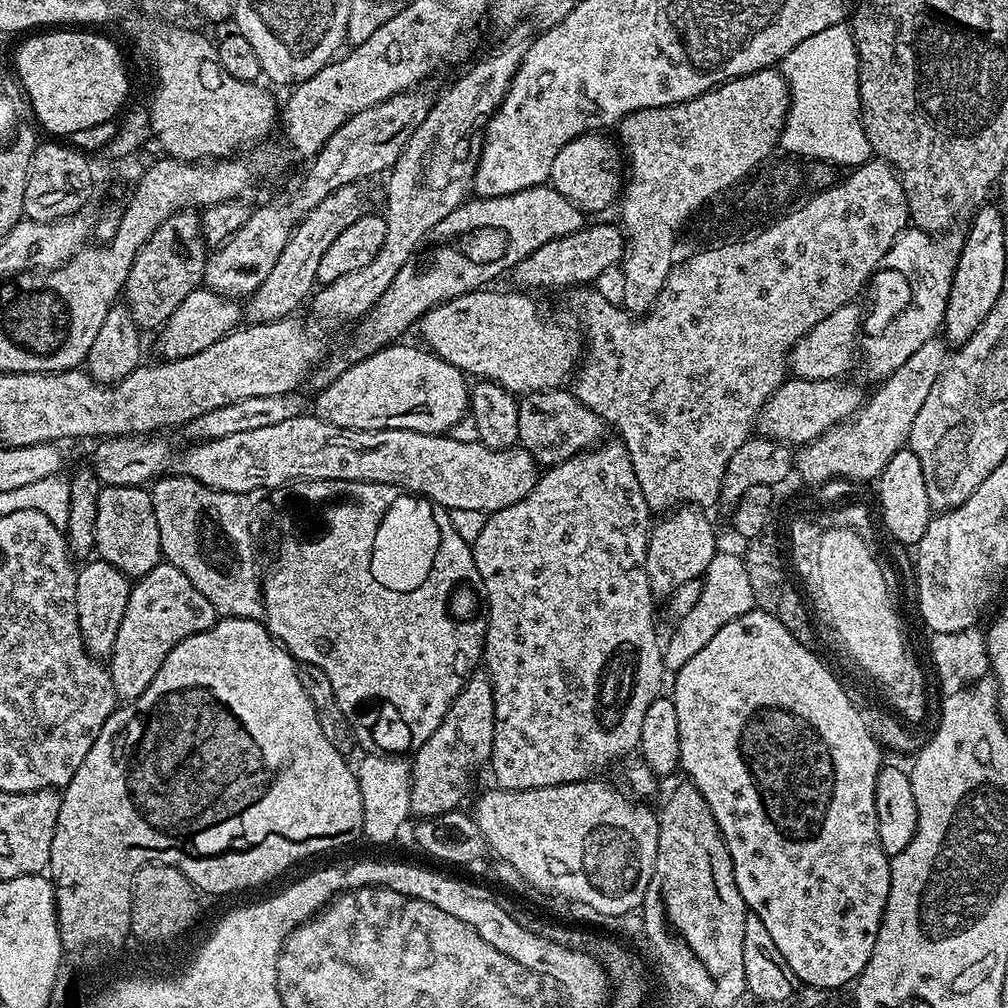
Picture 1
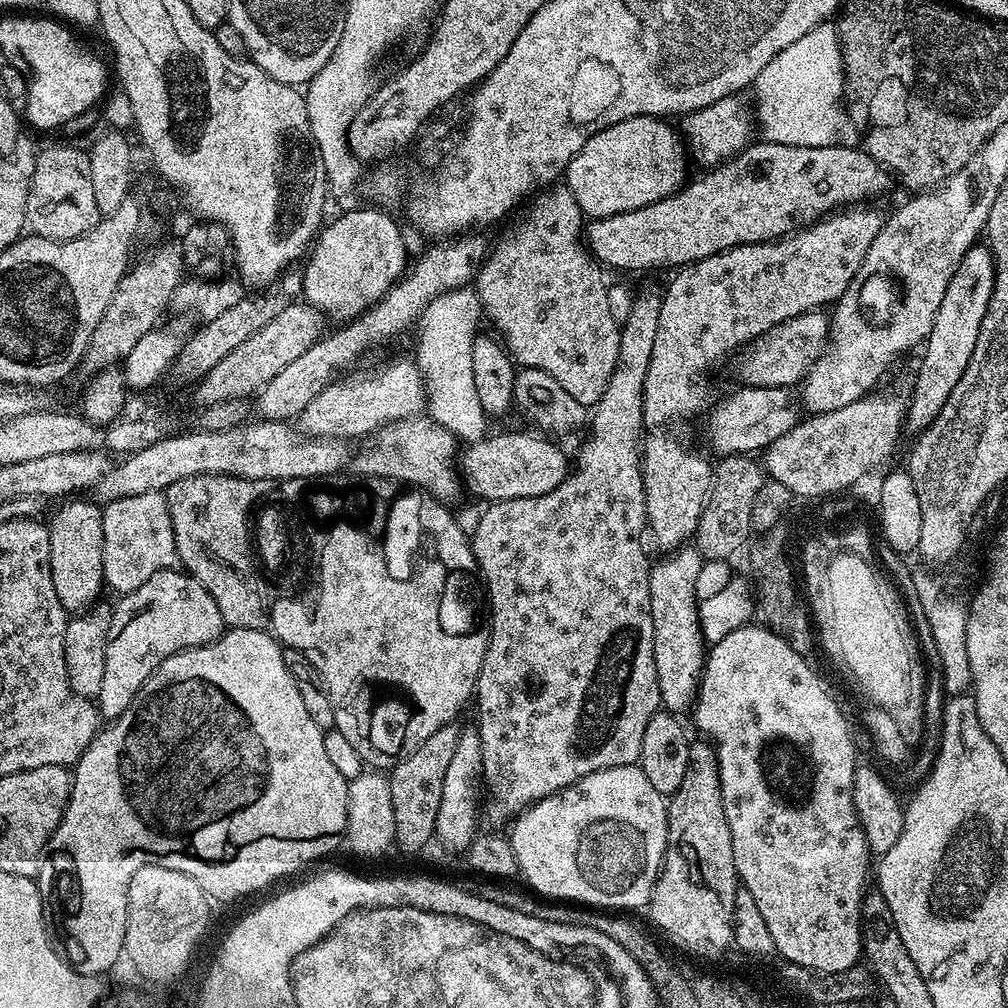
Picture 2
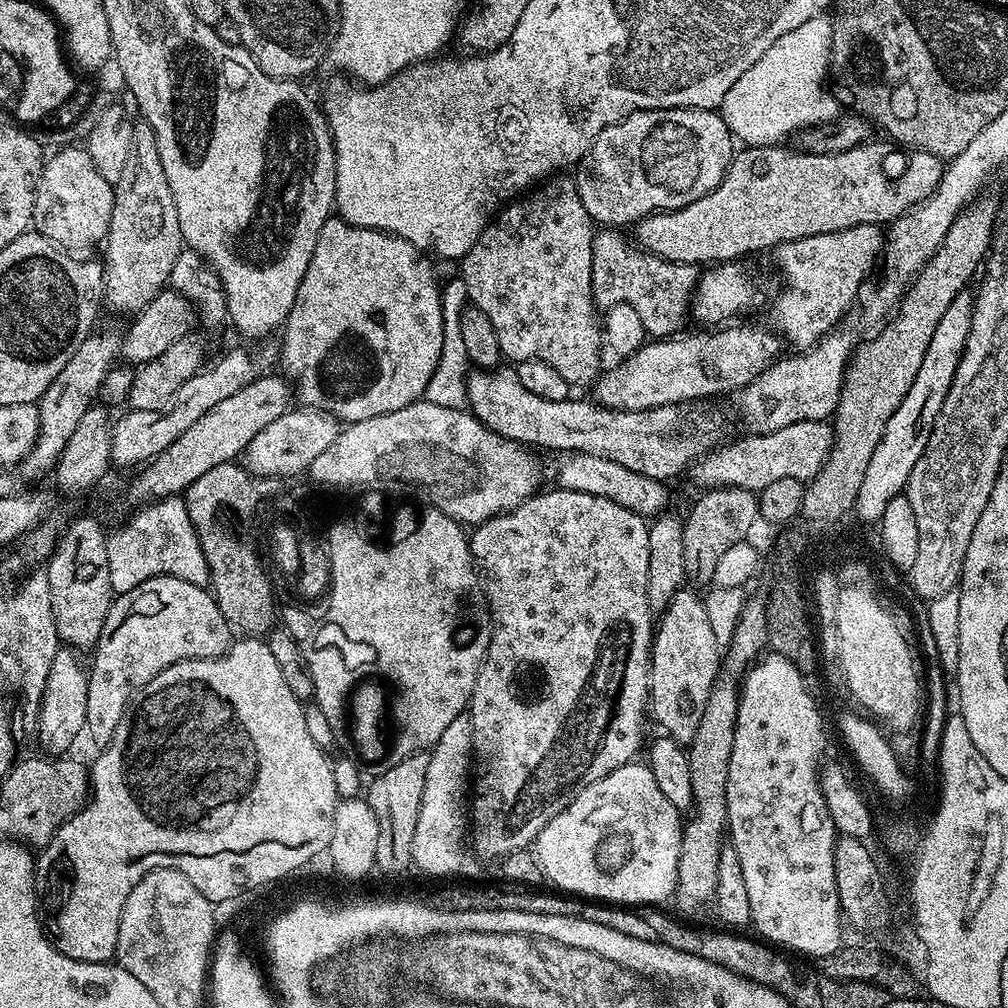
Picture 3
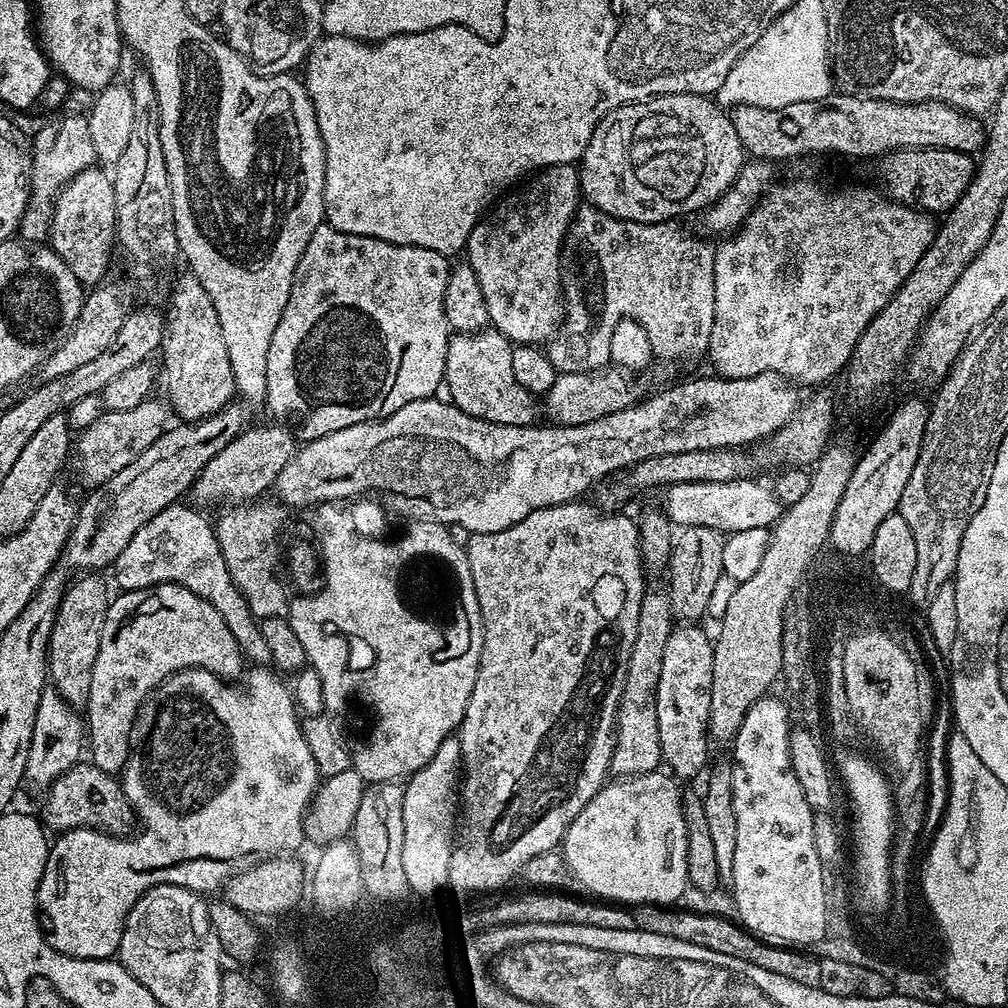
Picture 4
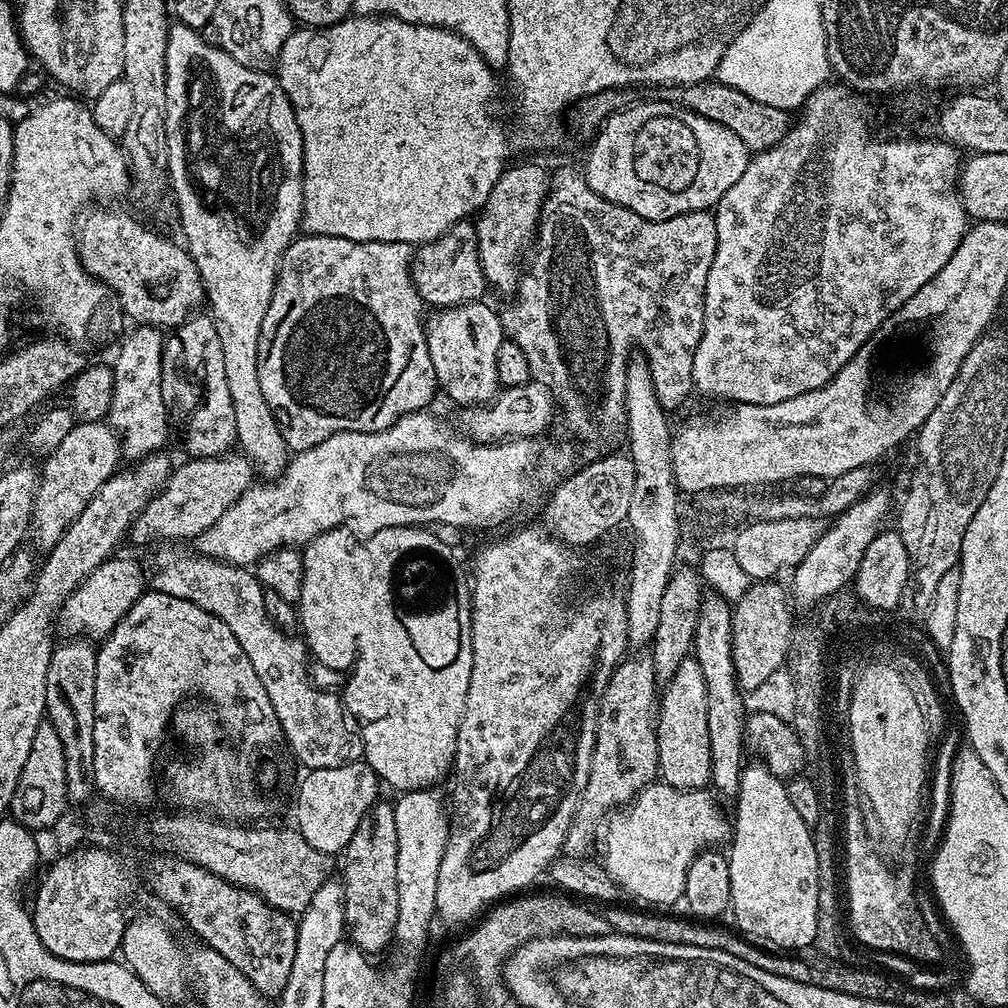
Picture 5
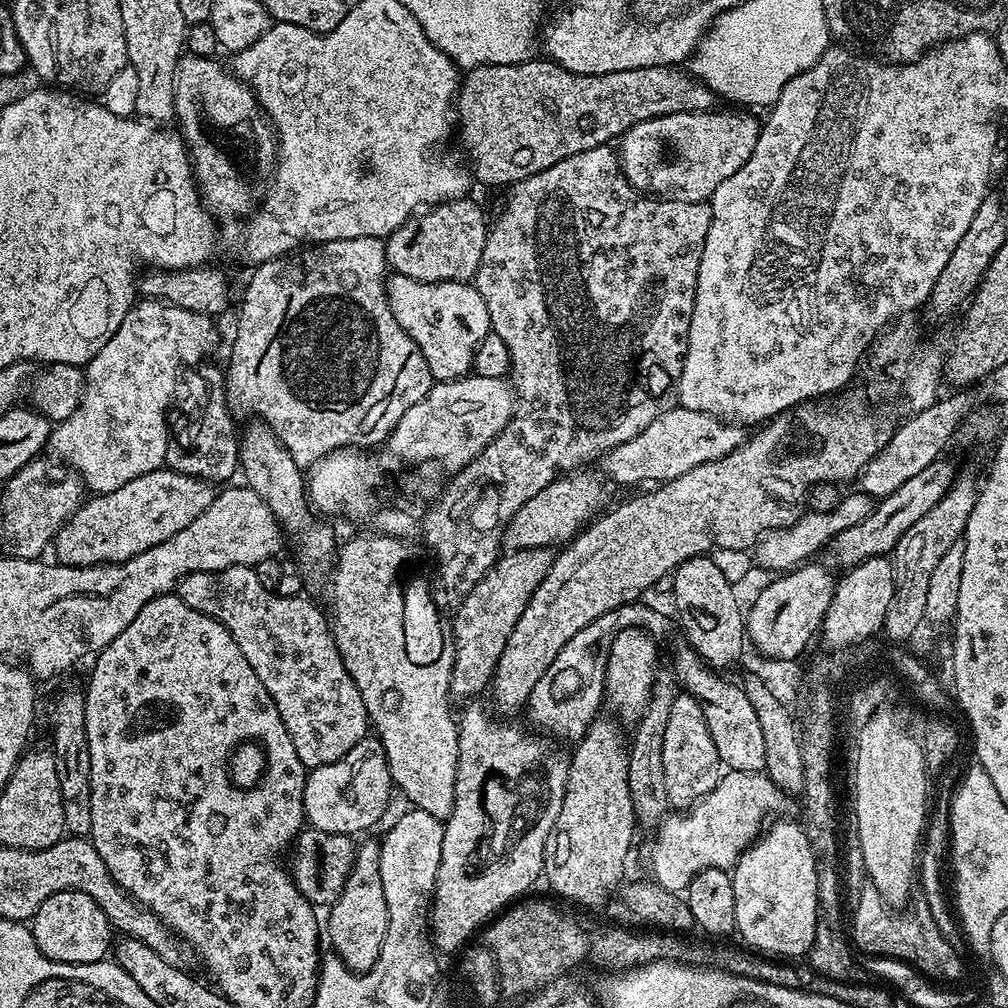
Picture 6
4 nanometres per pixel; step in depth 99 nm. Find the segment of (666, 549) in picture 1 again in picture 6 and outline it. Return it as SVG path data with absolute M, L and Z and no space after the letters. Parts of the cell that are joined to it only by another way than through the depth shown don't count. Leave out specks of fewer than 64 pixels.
M686 691L677 694L670 706L670 718L662 738L662 766L666 773L668 803L676 810L687 810L697 804L718 786L722 775L718 746L714 746L714 738L710 738L710 726L706 726L702 706Z

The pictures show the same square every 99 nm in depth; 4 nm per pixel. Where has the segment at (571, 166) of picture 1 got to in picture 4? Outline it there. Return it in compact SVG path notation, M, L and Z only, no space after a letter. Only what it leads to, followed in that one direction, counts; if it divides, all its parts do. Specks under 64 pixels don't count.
M683 92L651 96L649 100L623 104L607 112L598 122L578 164L583 199L617 220L633 220L639 224L663 224L684 218L680 216L687 212L707 209L736 181L746 163L746 153L731 115L714 101L707 96Z

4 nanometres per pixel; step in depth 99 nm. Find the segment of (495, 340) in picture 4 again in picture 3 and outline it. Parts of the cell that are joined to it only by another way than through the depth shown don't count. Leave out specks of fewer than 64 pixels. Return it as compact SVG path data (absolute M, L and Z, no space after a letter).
M500 366L495 370L472 370L465 382L467 407L473 416L492 432L497 432L502 438L513 440L533 449L549 448L552 454L567 454L570 452L585 452L594 454L598 458L606 458L626 466L626 470L634 470L634 474L642 474L646 478L654 478L665 482L672 479L680 471L687 469L692 461L711 452L725 439L724 416L722 413L712 412L711 403L696 402L691 406L682 404L667 404L650 410L637 412L619 412L613 408L603 408L600 404L588 400L551 400L538 398L538 394L530 394L522 382L518 382L515 367Z

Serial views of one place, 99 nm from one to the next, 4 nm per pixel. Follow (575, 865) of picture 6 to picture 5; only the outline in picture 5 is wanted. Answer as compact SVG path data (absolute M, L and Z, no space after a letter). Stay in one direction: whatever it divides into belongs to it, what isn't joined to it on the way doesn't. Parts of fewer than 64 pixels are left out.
M651 655L632 656L620 661L608 679L608 685L599 693L596 710L596 741L594 752L590 758L589 777L580 795L580 804L576 808L576 816L564 837L563 851L578 857L587 857L593 851L592 835L597 835L598 825L617 808L624 807L641 792L647 784L657 779L660 763L658 762L658 742L654 723L654 703L658 698L658 685L654 674L654 662Z

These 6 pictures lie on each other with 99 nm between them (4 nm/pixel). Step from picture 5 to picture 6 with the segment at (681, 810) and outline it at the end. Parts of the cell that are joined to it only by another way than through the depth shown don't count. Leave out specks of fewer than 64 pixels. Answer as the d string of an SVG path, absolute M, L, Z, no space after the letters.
M725 771L720 777L718 786L714 786L710 794L703 796L697 804L692 805L683 814L665 816L659 828L655 829L656 841L648 852L648 864L652 867L651 879L664 887L666 891L680 894L702 870L735 868L741 854L760 839L769 821L783 817L787 813L784 811L788 808L788 801L790 801L788 793L780 789L764 772Z

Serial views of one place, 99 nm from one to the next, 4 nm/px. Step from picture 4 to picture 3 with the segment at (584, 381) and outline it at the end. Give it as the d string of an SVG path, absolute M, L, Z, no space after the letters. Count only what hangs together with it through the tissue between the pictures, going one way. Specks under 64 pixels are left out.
M732 326L700 330L697 336L680 334L675 338L644 342L631 356L623 357L613 368L605 367L596 377L595 403L619 412L637 412L667 404L704 402L712 398L708 396L724 396L727 392L739 393L781 355L781 341L777 333L767 327L728 327Z

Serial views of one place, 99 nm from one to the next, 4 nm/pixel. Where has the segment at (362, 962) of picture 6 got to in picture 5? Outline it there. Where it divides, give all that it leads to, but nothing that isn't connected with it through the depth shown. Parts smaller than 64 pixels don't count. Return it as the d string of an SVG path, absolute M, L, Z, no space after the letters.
M377 802L358 822L354 838L350 838L342 853L344 859L344 926L349 941L365 954L380 952L393 943L395 922L398 920L398 822L394 822L394 807L391 803Z

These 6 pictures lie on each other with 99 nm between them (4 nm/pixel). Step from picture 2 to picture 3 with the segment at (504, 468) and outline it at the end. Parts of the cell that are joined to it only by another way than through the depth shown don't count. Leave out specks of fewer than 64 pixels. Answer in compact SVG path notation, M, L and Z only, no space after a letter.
M570 452L560 454L556 460L556 484L557 489L565 492L585 492L602 498L610 498L622 506L626 506L631 512L636 512L645 518L655 518L665 511L668 504L669 485L662 480L646 478L642 474L634 474L634 470L626 470L613 460L598 458L594 454L585 452Z

